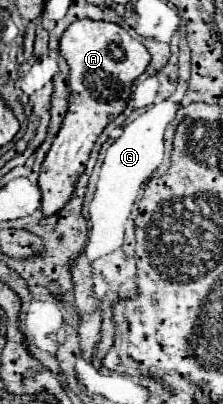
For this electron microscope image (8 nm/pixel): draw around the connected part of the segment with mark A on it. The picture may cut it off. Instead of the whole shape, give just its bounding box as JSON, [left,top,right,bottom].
[38,19,150,215]

